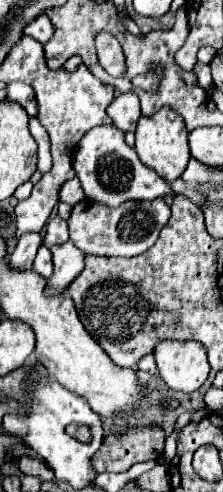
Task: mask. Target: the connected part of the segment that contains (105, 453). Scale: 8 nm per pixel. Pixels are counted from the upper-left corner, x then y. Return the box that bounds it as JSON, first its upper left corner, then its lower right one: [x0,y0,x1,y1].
[93,427,165,473]

